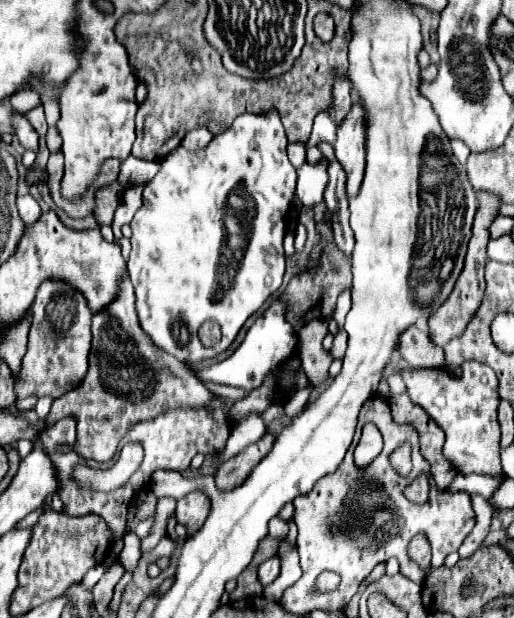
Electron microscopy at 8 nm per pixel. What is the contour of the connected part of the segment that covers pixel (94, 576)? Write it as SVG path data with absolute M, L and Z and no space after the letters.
M96 565L92 571L88 571L88 575L82 579L80 585L82 585L84 589L92 589L92 587L100 581L100 577L102 577L106 571L108 571L108 567L104 567L104 565Z

